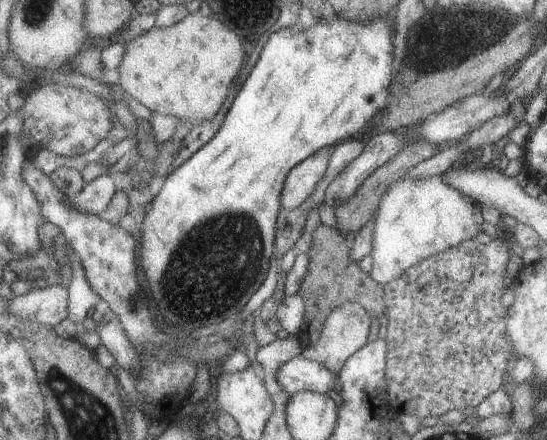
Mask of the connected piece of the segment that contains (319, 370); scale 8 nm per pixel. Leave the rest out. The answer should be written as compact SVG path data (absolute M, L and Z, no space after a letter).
M304 354L295 356L278 371L279 381L294 396L299 392L329 393L335 389L333 370Z

